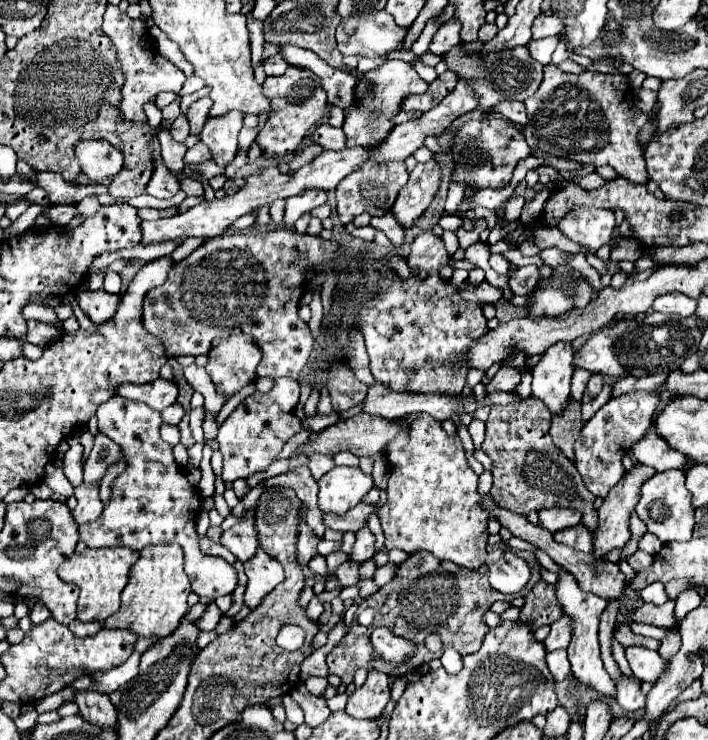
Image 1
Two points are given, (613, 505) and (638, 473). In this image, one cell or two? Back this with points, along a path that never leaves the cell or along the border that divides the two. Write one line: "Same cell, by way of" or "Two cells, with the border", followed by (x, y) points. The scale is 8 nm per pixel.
Same cell, by way of (627, 488)

